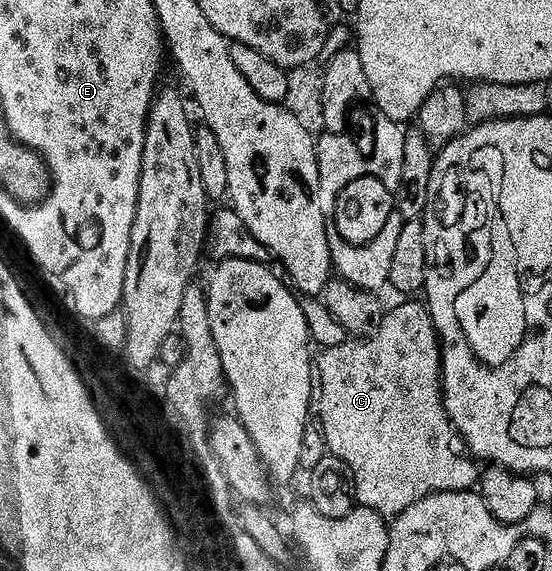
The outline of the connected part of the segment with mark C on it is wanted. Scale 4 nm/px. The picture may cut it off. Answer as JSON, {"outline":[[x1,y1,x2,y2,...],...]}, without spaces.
{"outline":[[403,300,400,306,395,306,383,315,383,323,376,334,362,340,348,340,337,348,329,348,320,353,317,358,317,410,319,406,318,425,327,441,327,449,334,457,345,460,355,477,355,497,360,507,377,512,383,518,394,520,405,508,413,508,417,500,425,500,430,494,441,492,457,492,458,490,475,490,480,485,481,466,470,453,465,452,463,439,455,433,451,418,443,403,443,352,441,339,435,333,435,325,431,323,431,313,426,305,419,300]]}

